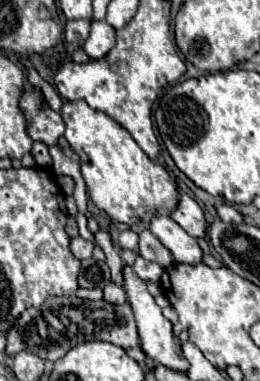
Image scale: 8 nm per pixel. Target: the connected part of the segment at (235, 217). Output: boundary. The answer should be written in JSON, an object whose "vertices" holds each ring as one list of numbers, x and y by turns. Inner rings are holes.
{"vertices":[[222,204,220,208,216,206,216,210,218,210,218,214,220,214,220,220,224,220,224,222,228,222,228,224,242,224,244,222,244,214,242,212,238,212,234,206,230,206,230,204]]}

